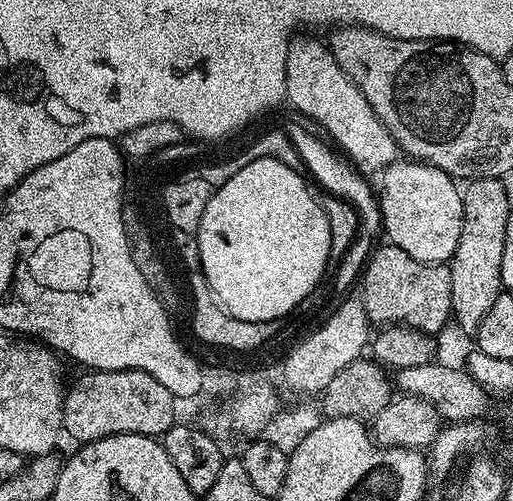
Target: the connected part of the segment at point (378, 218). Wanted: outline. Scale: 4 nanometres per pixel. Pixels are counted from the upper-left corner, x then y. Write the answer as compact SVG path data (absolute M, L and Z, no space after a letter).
M303 121L300 122L285 124L284 131L301 156L306 166L306 172L309 175L314 175L315 181L313 180L313 183L315 185L318 183L323 188L321 190L323 193L345 201L357 213L359 218L360 223L356 239L336 268L338 269L339 286L350 288L354 284L355 287L356 281L359 279L360 273L363 271L364 265L372 251L372 245L375 243L375 241L373 242L374 235L377 232L379 235L382 228L382 210L379 197L376 195L375 189L374 192L370 189L370 184L366 181L369 179L349 159L343 158L325 139L322 139L323 141L320 140L306 128L308 126Z

